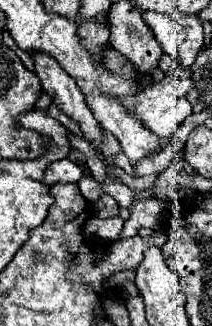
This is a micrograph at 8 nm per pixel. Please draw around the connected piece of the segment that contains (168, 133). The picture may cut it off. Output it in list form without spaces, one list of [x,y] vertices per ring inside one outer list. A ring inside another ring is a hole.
[[[177,60],[173,64],[173,70],[169,74],[165,74],[165,78],[161,82],[157,82],[155,86],[143,90],[139,96],[135,98],[127,98],[123,100],[127,106],[135,106],[139,120],[143,120],[143,124],[147,124],[147,128],[151,128],[157,136],[161,136],[163,146],[169,142],[169,138],[173,136],[173,130],[177,126],[181,126],[181,122],[191,116],[191,102],[187,100],[189,90],[195,88],[195,80],[189,68],[183,68]]]

